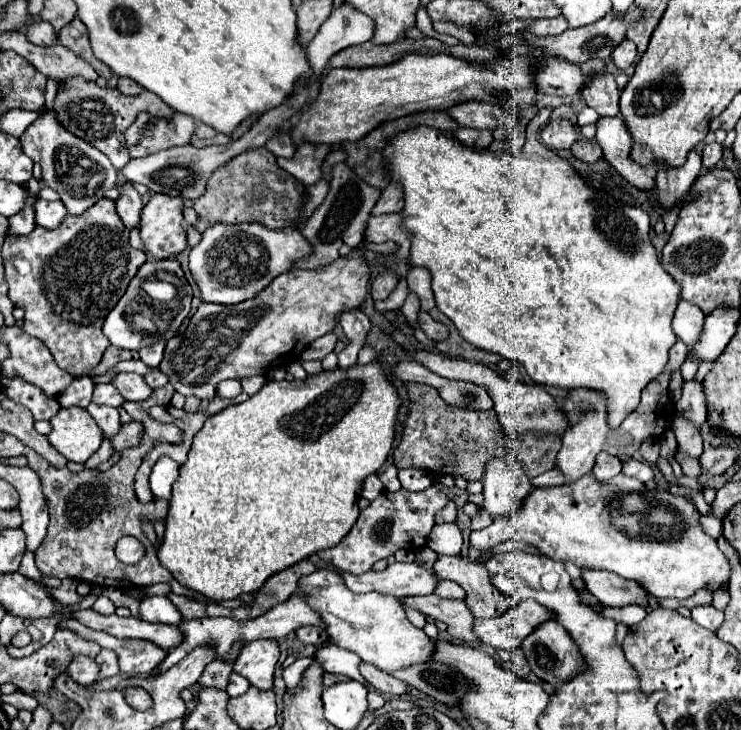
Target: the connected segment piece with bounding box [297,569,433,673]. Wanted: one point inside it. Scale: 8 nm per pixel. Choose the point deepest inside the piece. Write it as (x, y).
(375, 627)

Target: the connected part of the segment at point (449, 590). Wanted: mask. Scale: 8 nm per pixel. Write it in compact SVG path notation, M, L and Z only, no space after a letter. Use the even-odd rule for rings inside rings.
M439 581L437 589L435 589L435 595L443 597L443 599L463 599L465 591L459 589L453 581Z

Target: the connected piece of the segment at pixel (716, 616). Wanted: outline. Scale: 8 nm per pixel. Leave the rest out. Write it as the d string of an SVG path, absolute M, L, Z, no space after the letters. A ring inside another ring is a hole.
M711 603L697 605L691 609L691 613L693 613L693 621L701 627L707 627L709 631L717 631L719 625L723 623L723 611L715 609Z

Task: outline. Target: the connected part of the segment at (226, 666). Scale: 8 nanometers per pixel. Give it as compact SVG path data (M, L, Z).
M221 659L221 661L211 661L211 663L205 667L205 671L203 671L201 679L199 679L199 685L225 689L231 671L233 671L233 663L223 661L223 659Z

